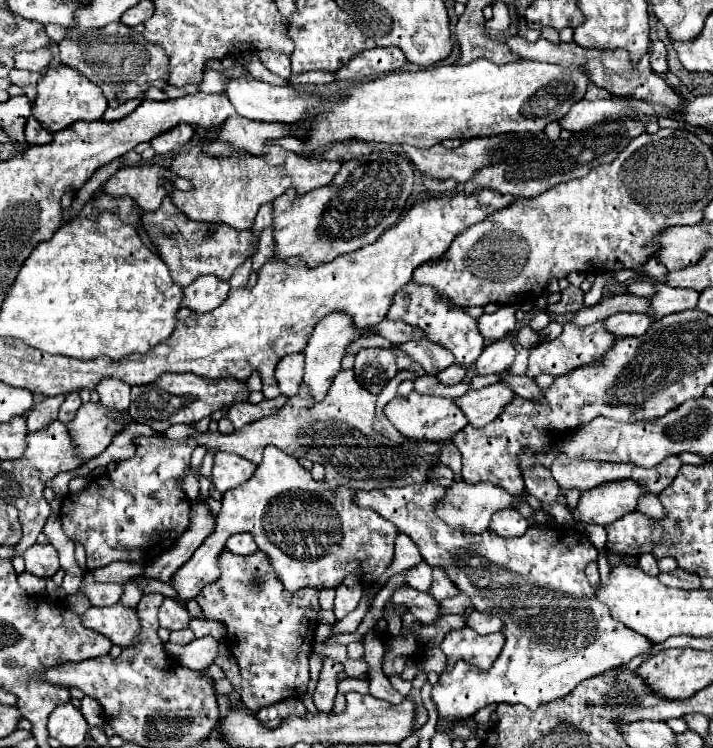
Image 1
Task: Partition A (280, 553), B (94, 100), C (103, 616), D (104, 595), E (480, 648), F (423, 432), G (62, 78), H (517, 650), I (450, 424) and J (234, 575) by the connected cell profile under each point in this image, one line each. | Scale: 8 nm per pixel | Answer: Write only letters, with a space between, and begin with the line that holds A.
A
B G
C
D
E
F I
H
J

